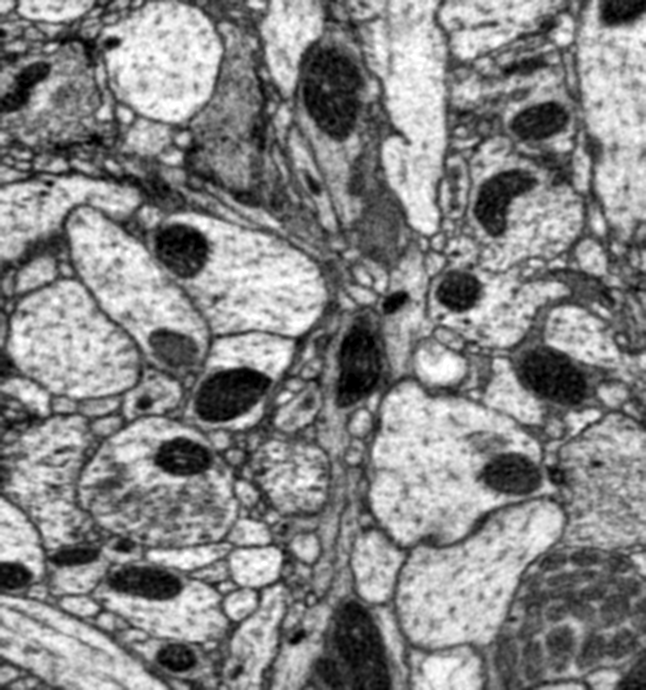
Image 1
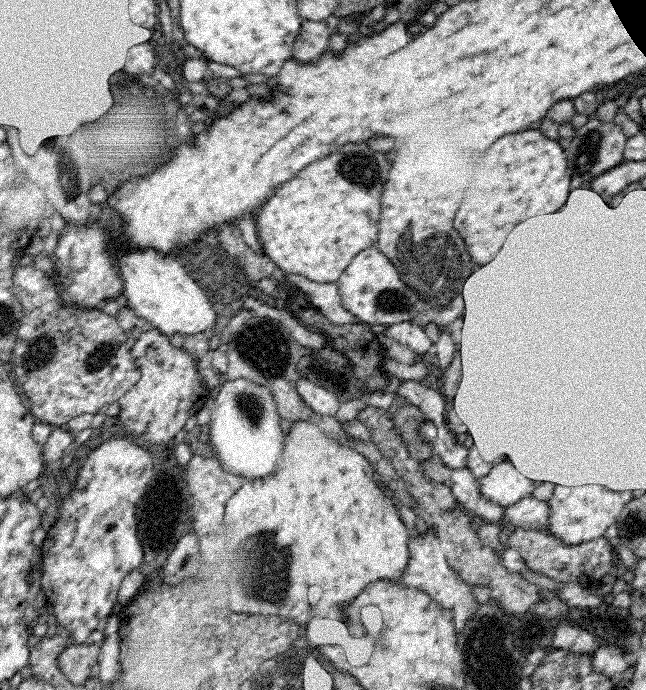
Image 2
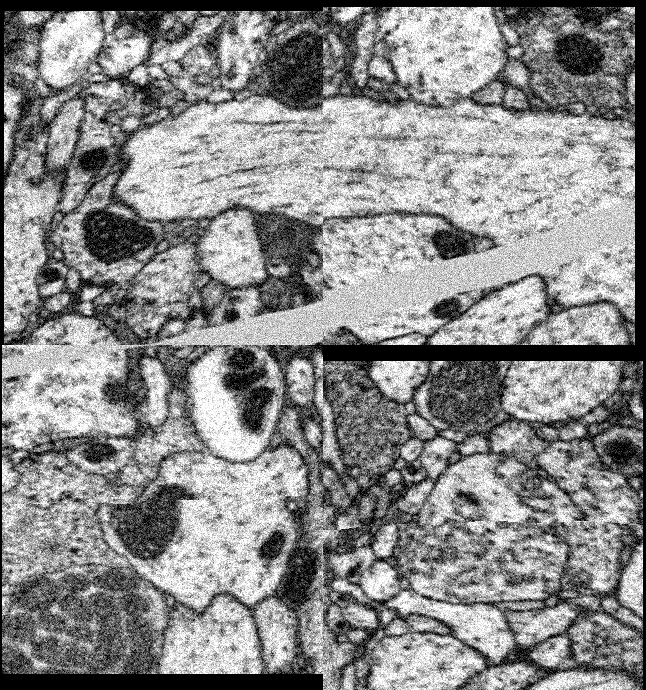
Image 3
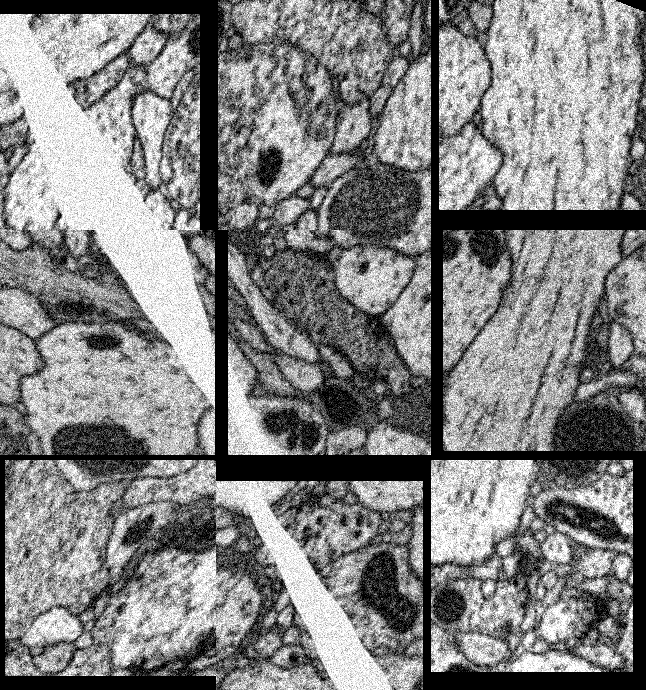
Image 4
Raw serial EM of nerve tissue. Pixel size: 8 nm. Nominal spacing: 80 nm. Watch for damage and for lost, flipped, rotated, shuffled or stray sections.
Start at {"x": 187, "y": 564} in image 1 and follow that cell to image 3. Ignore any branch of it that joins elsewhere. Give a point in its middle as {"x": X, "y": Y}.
{"x": 481, "y": 627}

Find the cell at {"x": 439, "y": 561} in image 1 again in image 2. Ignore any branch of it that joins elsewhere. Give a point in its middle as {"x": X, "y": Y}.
{"x": 398, "y": 647}

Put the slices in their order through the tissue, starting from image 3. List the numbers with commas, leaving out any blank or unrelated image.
3, 4, 2, 1

